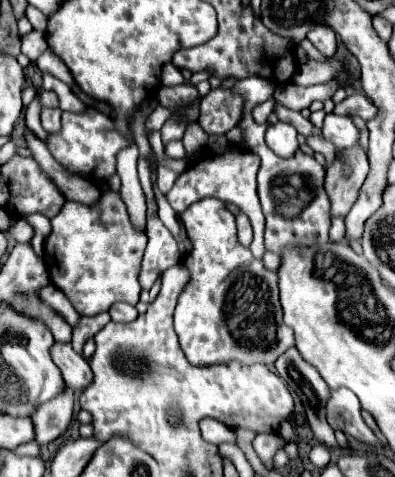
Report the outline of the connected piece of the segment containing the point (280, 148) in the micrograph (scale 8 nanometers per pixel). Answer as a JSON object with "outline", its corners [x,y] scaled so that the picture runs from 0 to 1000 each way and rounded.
{"outline":[[[704,254],[699,262],[684,262],[673,275],[673,300],[678,308],[709,325],[709,329],[734,329],[754,312],[754,279],[739,262]]]}

